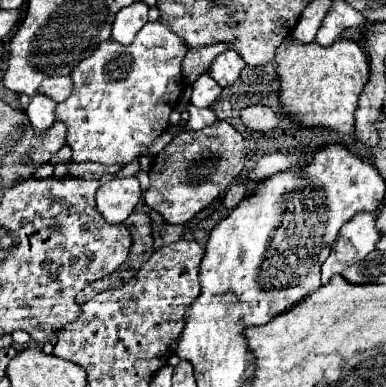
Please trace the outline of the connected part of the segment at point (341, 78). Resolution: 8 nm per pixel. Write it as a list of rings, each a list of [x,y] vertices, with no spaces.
[[[287,38],[277,54],[277,74],[281,80],[281,104],[283,110],[311,128],[331,128],[341,134],[349,134],[355,128],[355,110],[359,94],[367,84],[369,62],[361,46],[353,40],[337,38],[331,46],[323,48],[317,42],[303,44]]]

